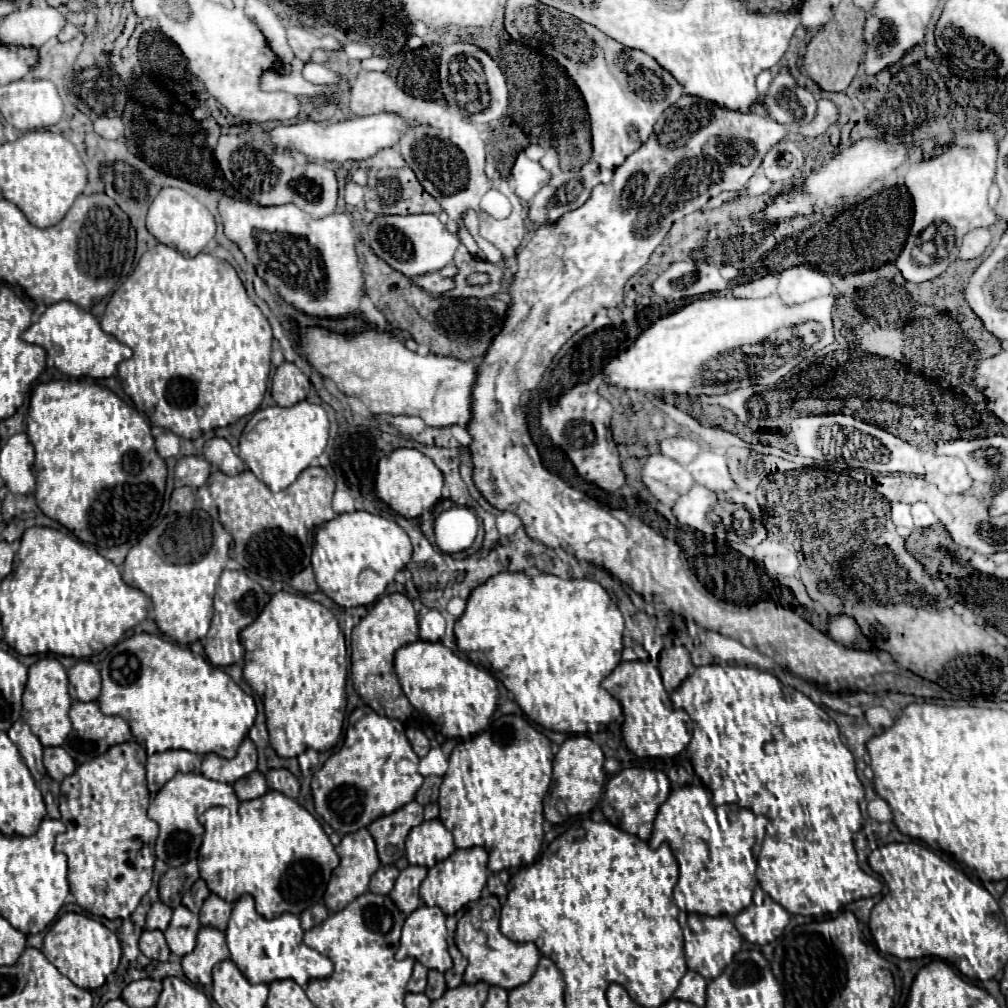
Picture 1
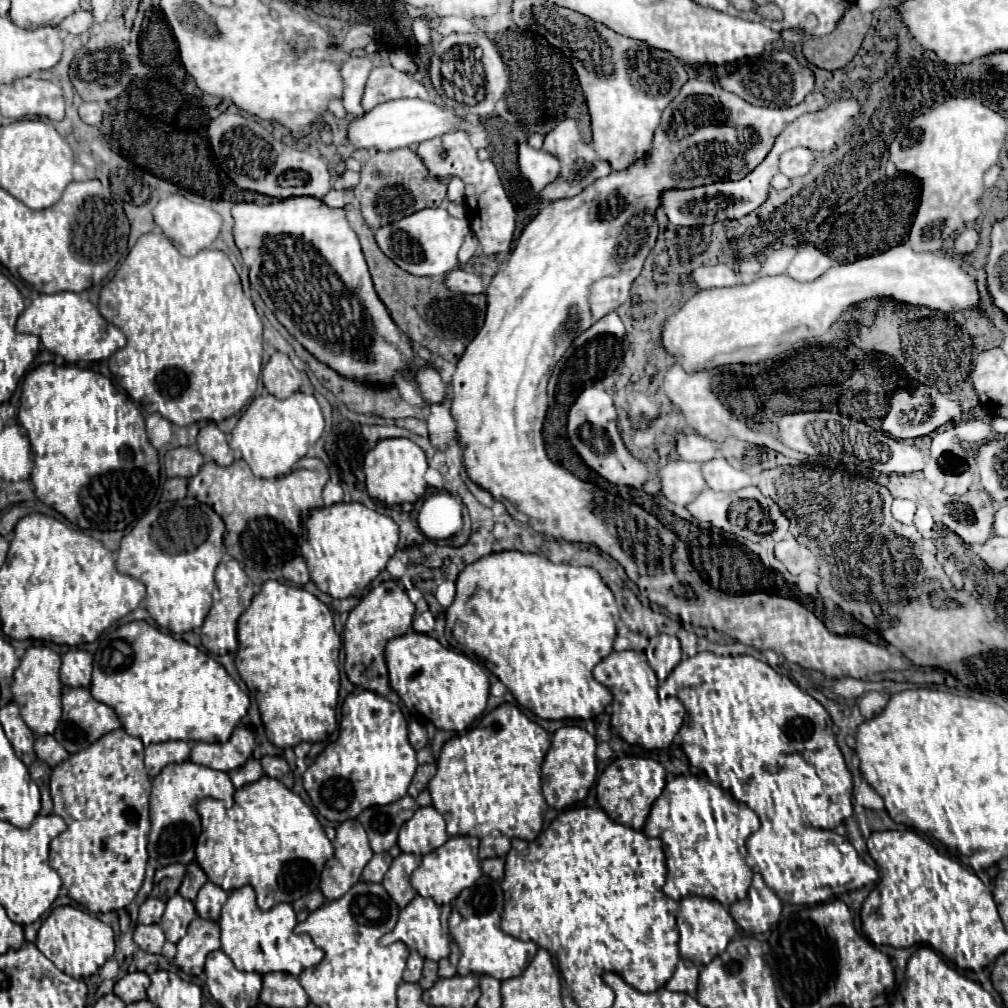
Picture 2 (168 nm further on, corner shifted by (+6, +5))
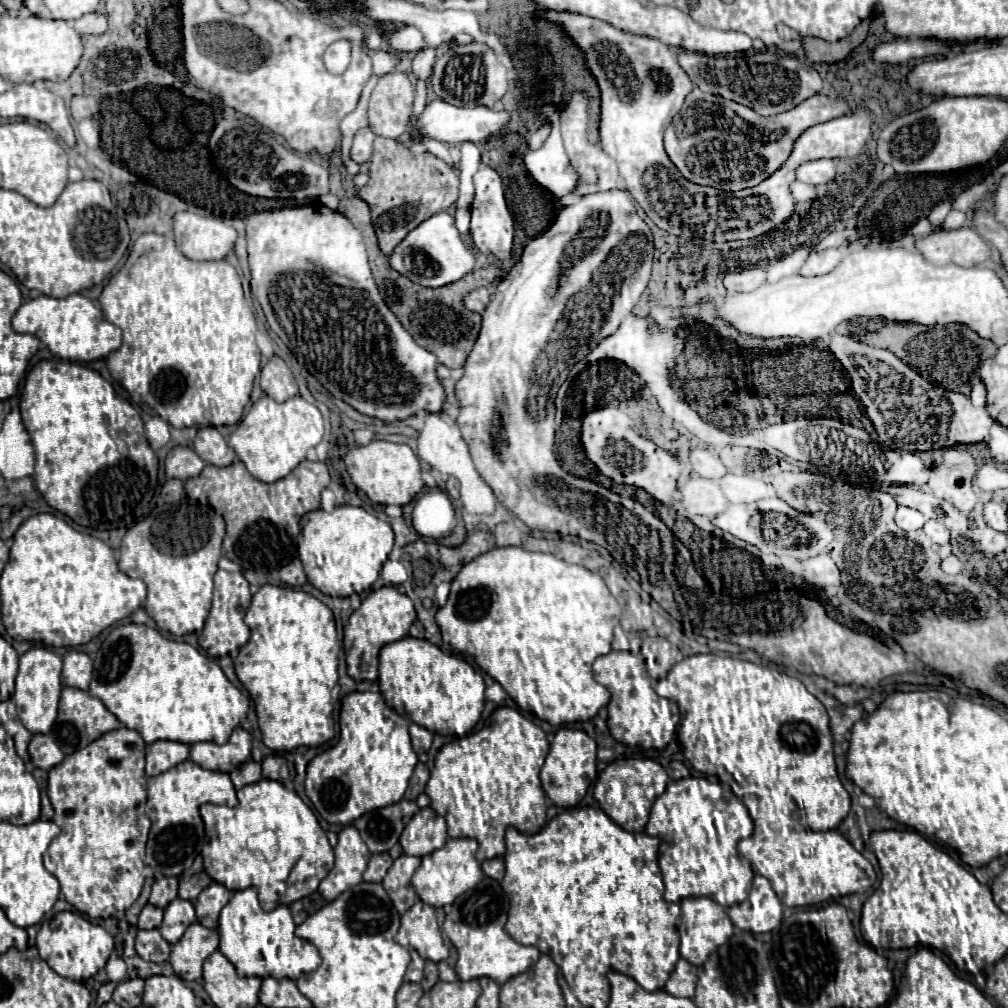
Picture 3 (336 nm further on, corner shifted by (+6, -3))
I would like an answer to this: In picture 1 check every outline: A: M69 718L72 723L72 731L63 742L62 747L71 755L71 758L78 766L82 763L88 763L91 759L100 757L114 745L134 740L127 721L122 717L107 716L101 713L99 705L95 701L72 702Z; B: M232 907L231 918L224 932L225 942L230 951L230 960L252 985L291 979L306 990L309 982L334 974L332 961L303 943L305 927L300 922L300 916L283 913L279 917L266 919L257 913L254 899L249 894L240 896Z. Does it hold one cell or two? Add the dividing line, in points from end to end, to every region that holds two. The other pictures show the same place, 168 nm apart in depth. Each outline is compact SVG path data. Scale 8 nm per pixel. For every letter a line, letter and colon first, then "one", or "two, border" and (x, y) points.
A: one
B: one

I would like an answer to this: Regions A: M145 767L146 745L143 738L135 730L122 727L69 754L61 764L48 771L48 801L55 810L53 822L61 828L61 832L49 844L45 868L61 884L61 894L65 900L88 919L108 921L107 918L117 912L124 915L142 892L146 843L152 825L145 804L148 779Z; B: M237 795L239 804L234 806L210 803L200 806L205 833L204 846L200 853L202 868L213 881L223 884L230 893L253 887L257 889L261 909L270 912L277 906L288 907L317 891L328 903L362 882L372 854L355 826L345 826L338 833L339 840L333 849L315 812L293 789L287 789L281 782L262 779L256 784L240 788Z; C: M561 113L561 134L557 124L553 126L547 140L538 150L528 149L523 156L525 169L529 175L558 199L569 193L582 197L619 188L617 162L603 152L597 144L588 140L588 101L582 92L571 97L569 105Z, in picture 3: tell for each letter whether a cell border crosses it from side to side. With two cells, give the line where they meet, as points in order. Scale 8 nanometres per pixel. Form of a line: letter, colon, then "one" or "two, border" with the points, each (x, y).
A: one
B: two, border (334, 849), (332, 867), (318, 883), (318, 890)
C: two, border (561, 134), (564, 151), (577, 176), (577, 182), (571, 190), (572, 192)

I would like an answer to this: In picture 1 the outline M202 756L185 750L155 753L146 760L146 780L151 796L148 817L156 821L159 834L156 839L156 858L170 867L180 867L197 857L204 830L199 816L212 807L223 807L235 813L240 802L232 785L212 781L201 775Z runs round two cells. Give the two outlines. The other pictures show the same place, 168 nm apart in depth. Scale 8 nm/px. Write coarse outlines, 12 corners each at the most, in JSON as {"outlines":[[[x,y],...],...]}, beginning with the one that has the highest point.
{"outlines":[[[185,750],[146,760],[151,798],[177,773],[200,772],[202,756]],[[177,773],[152,797],[156,858],[197,857],[212,807],[235,813],[232,785]]]}

